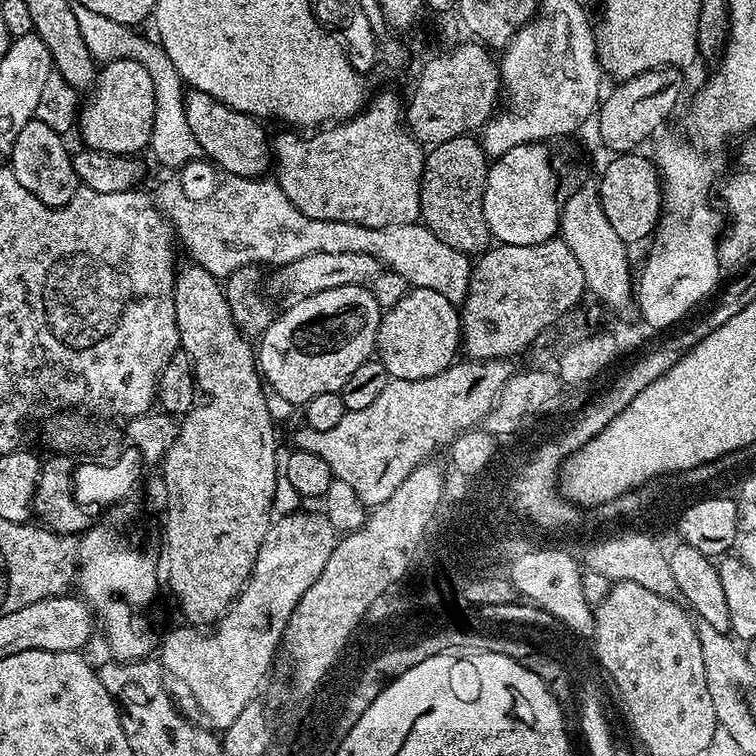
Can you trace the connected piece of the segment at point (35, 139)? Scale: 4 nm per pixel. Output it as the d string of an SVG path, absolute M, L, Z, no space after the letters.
M33 118L22 126L18 133L18 139L14 141L14 150L10 157L10 167L14 178L18 178L18 183L26 186L38 202L42 202L47 208L64 208L74 198L78 181L76 171L72 165L73 153L68 152L64 145L65 137L57 132L55 128Z

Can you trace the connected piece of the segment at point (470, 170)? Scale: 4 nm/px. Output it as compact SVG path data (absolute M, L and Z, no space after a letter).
M472 134L450 138L450 142L437 144L424 157L424 173L420 187L420 220L433 232L434 237L440 238L447 246L469 258L479 257L487 252L493 243L492 231L484 213L484 191L489 167L489 157L485 156L479 139Z

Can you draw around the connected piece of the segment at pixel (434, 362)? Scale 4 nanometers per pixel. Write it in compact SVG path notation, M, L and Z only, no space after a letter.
M412 288L408 293L402 298L402 302L395 304L393 308L387 309L381 315L380 325L378 326L378 338L376 339L376 351L375 355L378 359L386 366L389 377L394 380L417 380L418 378L430 378L434 374L438 374L442 370L446 370L451 364L457 363L458 355L456 356L456 351L459 353L462 348L462 337L460 334L460 314L457 305L452 304L447 301L446 298L442 297L435 290Z

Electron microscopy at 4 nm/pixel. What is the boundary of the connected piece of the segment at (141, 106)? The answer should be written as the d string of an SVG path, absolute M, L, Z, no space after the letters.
M123 58L109 59L97 71L96 83L92 85L90 95L92 97L85 104L83 101L78 112L78 129L84 139L83 147L108 152L112 156L135 156L151 145L156 99L154 82L146 66Z

